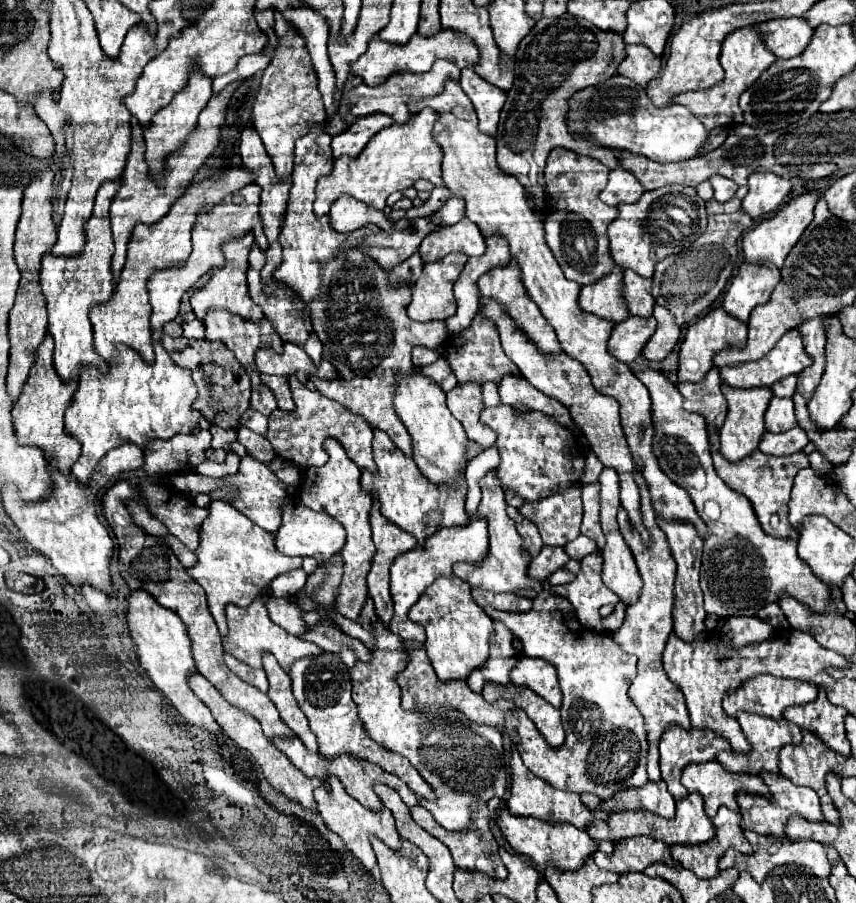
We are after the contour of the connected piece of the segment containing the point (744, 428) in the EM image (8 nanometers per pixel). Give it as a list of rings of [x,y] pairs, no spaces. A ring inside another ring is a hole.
[[[726,384],[721,385],[721,391],[725,394],[727,402],[729,402],[729,412],[727,418],[723,422],[723,426],[719,428],[719,436],[721,436],[721,454],[731,460],[743,460],[747,458],[751,452],[757,450],[759,440],[765,432],[765,424],[763,424],[763,416],[767,410],[767,400],[773,396],[773,392],[768,387],[756,387],[751,389],[735,389]]]

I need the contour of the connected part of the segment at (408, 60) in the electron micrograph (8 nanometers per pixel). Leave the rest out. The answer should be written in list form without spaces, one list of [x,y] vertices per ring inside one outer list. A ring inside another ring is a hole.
[[[441,30],[439,34],[433,34],[431,38],[423,38],[421,34],[415,34],[403,46],[373,40],[369,50],[357,62],[351,64],[351,72],[355,76],[359,76],[365,84],[379,86],[395,72],[427,72],[427,70],[431,70],[433,62],[439,58],[451,60],[451,62],[459,64],[461,68],[471,68],[471,62],[475,62],[475,58],[479,58],[479,50],[475,50],[475,44],[467,42],[467,38],[463,38],[463,34],[455,34],[453,30]],[[375,42],[379,42],[379,46],[375,46]]]

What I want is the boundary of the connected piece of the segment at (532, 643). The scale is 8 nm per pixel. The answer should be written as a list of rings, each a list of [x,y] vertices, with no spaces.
[[[543,590],[525,614],[505,614],[491,608],[485,608],[485,612],[493,620],[503,622],[523,642],[527,656],[543,658],[557,668],[559,686],[563,698],[567,698],[567,706],[563,708],[561,704],[561,714],[569,714],[569,730],[565,744],[559,748],[545,742],[523,710],[507,712],[505,730],[513,738],[525,766],[555,788],[575,794],[593,792],[599,798],[611,798],[623,788],[647,784],[647,734],[643,716],[627,696],[637,674],[637,658],[623,652],[609,632],[595,634],[595,630],[581,626],[571,602],[551,590]]]

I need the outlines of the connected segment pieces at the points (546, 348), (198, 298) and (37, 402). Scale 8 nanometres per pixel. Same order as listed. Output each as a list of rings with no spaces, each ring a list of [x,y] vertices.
[[[509,262],[507,268],[495,268],[495,270],[491,270],[491,274],[483,274],[483,278],[479,278],[479,290],[481,290],[481,296],[497,298],[505,306],[509,316],[519,324],[519,328],[523,328],[527,332],[527,336],[535,342],[535,346],[539,348],[541,354],[559,356],[561,346],[555,336],[555,330],[543,318],[539,308],[535,306],[535,302],[531,302],[531,298],[527,298],[527,290],[523,290],[523,282],[519,282],[519,266],[515,266],[515,262]]]
[[[245,234],[243,238],[239,238],[239,240],[229,240],[229,242],[225,242],[225,244],[221,246],[221,252],[223,252],[223,256],[225,256],[225,260],[227,260],[225,266],[219,268],[219,270],[209,278],[209,282],[191,296],[191,306],[193,306],[193,312],[195,312],[195,316],[197,316],[199,320],[203,320],[205,312],[207,312],[209,308],[213,308],[213,306],[215,306],[215,308],[225,308],[225,310],[229,310],[229,312],[233,312],[233,314],[239,314],[241,318],[253,320],[253,322],[259,322],[259,320],[263,318],[263,310],[251,300],[251,296],[249,296],[249,292],[247,292],[247,268],[249,268],[247,258],[249,258],[251,244],[253,244],[253,234]]]
[[[47,334],[45,340],[39,344],[35,366],[31,366],[27,386],[23,386],[23,394],[19,396],[19,402],[15,402],[13,406],[13,422],[15,422],[19,442],[37,444],[45,452],[47,460],[51,460],[63,472],[69,472],[81,454],[79,442],[75,442],[75,438],[67,434],[65,422],[63,422],[65,410],[71,404],[75,390],[77,390],[77,382],[63,382],[59,374],[55,374],[53,338]]]

